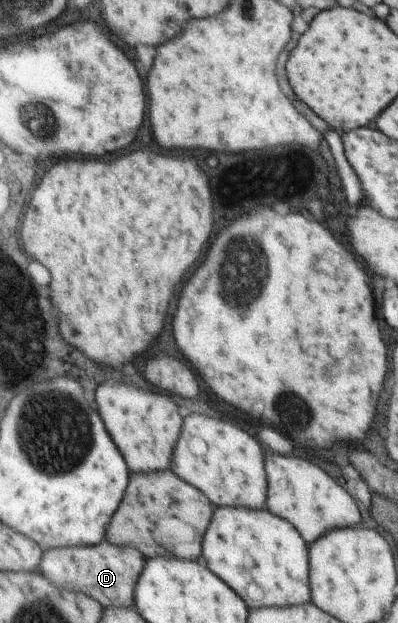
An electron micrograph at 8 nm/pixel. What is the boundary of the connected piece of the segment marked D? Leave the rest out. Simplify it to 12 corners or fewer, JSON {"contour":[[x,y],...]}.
{"contour":[[104,540],[44,549],[50,584],[132,607],[142,554]]}

